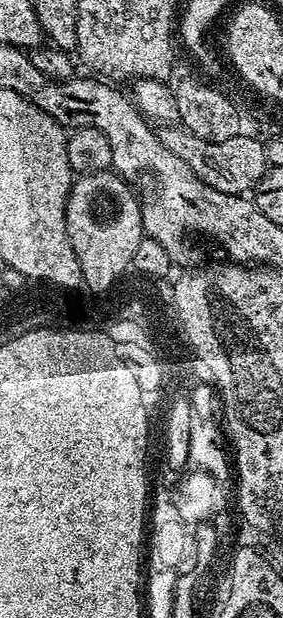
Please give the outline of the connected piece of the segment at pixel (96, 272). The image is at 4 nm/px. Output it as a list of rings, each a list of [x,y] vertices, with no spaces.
[[[96,171],[90,175],[77,175],[73,188],[69,190],[65,206],[65,224],[67,237],[75,251],[79,265],[84,267],[83,283],[104,286],[105,283],[117,282],[120,275],[130,270],[135,249],[139,249],[139,241],[143,238],[141,229],[141,205],[134,188],[126,183],[116,171]]]

